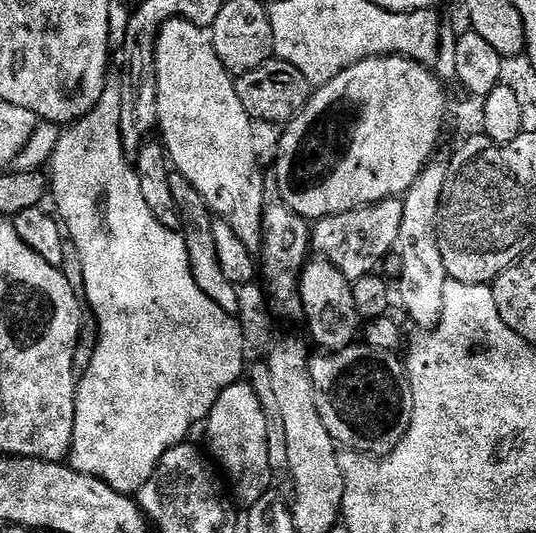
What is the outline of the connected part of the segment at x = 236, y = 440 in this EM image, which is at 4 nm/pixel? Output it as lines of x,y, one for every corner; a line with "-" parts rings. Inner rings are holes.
237,383
226,387
226,391
222,391
222,395
218,395
218,399
214,403
214,407
209,411
206,418
206,426
208,425
208,445
212,448
211,456
216,456
215,464
222,470
223,476
228,476
227,484
230,486
230,493
237,502
241,501
244,507
258,503
258,499
262,499
264,493
269,492
268,485
274,480
274,474
267,458
267,419
263,413
263,407
252,387
248,383

